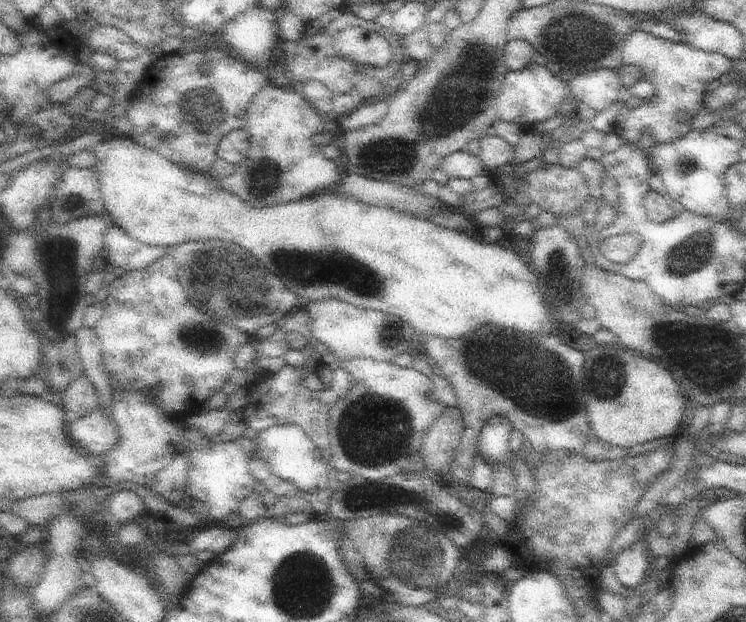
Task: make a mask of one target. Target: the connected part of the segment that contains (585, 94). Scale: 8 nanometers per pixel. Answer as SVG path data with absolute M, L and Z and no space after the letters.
M609 69L581 73L569 83L576 102L587 104L596 112L604 111L617 102L622 84L617 71Z

